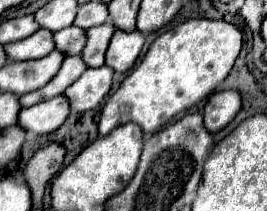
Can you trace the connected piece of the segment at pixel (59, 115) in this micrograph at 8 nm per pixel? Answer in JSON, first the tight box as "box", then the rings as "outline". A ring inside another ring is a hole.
{"box":[18,95,70,135],"outline":[[[64,95],[36,103],[32,107],[26,107],[18,113],[18,125],[24,131],[32,131],[36,135],[46,135],[56,131],[68,117],[70,105]]]}

